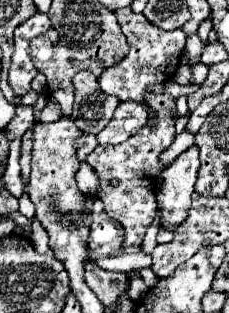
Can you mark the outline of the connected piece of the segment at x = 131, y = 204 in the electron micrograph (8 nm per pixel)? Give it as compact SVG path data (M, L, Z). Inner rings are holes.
M144 94L144 102L154 112L156 122L146 124L136 136L130 136L126 142L118 146L102 146L98 144L94 152L86 158L86 162L94 168L100 184L96 188L96 198L102 200L106 214L116 220L124 228L124 242L122 246L140 248L146 228L152 224L156 216L156 186L160 180L160 172L164 170L160 162L160 154L174 142L174 116L176 116L176 102L168 94Z

